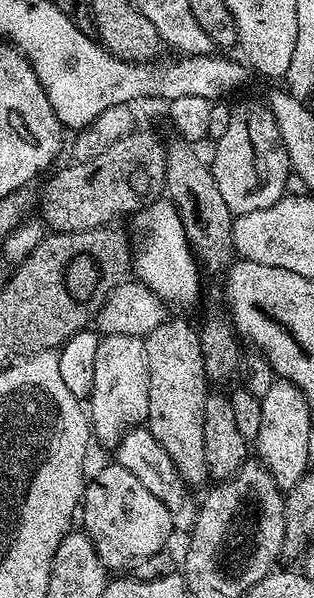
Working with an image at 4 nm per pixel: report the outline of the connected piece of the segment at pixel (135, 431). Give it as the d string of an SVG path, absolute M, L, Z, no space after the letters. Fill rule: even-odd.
M146 426L131 428L119 444L115 445L114 452L115 463L130 470L130 474L134 474L134 478L138 478L138 482L142 482L142 486L146 486L146 490L150 490L150 494L154 494L154 498L158 498L158 502L162 502L166 510L170 510L173 529L177 533L191 533L196 525L198 500L188 493L191 492L189 485L178 474L178 466L174 466L174 460L170 458L170 454L166 454L166 448L158 442L158 438L154 438L152 431Z

